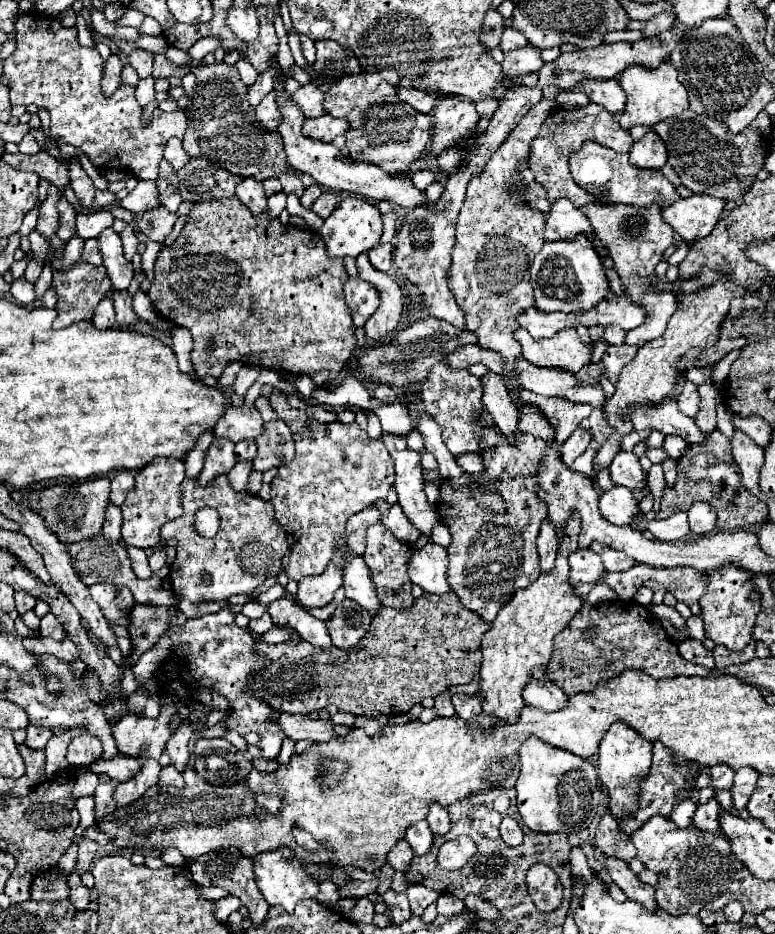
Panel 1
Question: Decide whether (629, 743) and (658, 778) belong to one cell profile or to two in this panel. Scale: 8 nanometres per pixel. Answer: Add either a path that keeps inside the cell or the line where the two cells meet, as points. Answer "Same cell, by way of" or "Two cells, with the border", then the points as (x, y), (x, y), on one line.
Two cells, with the border (619, 823), (628, 814), (635, 814), (639, 810), (640, 782), (645, 780), (650, 771), (653, 760), (653, 743)

